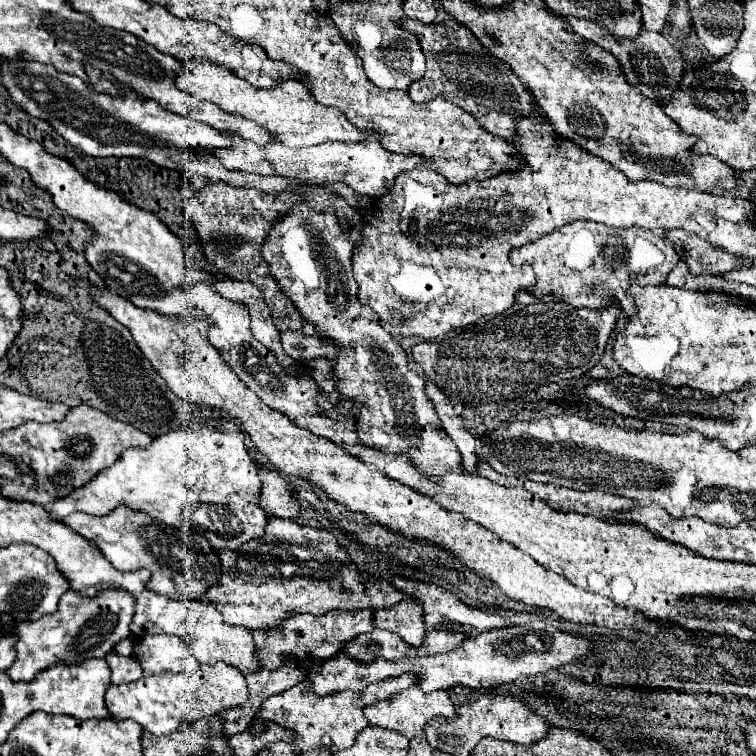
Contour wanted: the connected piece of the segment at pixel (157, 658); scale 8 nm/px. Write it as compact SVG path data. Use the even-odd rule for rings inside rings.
M164 634L140 638L138 646L134 648L134 658L142 664L144 676L158 674L158 672L164 672L164 670L170 670L170 672L194 672L194 670L200 668L200 664L192 656L192 652L186 648L186 644L180 638L164 636Z

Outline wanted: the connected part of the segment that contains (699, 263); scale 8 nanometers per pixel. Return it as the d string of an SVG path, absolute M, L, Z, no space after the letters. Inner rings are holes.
M672 228L666 232L666 238L672 242L678 256L688 264L690 274L714 274L722 276L732 272L734 268L752 266L752 258L744 256L732 256L730 252L724 252L724 248L716 248L714 244L708 244L706 240L700 240L694 232L684 232L682 228Z

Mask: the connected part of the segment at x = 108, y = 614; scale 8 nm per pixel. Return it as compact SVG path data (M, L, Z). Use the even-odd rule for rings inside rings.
M102 588L92 598L68 590L60 598L58 610L50 616L16 624L16 634L20 636L16 644L18 658L12 668L6 670L6 674L12 680L34 680L40 670L58 662L76 664L86 658L104 658L106 652L110 652L122 638L130 634L134 608L136 600L132 600L132 594L120 588Z

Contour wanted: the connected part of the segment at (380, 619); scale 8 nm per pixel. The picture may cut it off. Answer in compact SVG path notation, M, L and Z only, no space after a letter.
M404 598L392 608L380 608L374 612L376 628L386 628L402 636L410 646L420 646L426 634L424 606L416 598Z

